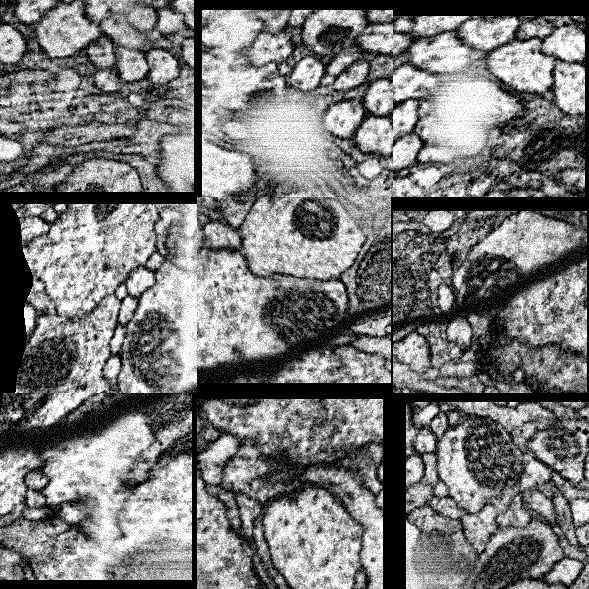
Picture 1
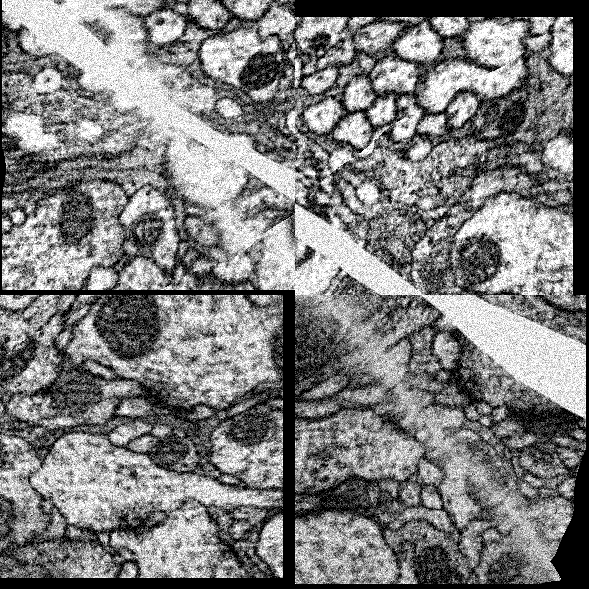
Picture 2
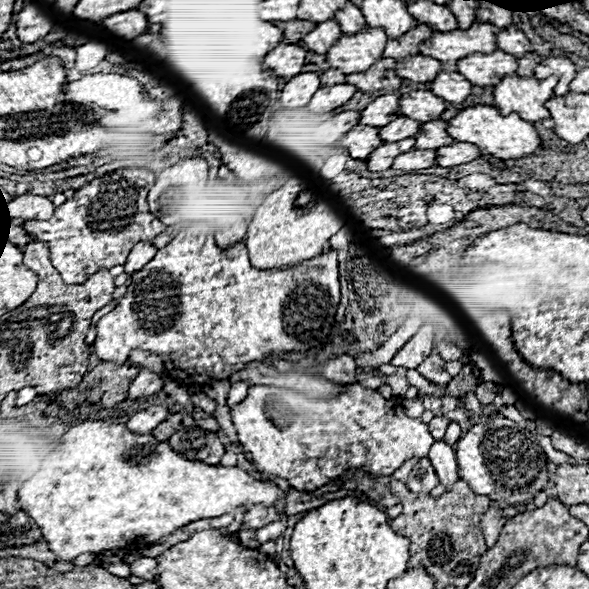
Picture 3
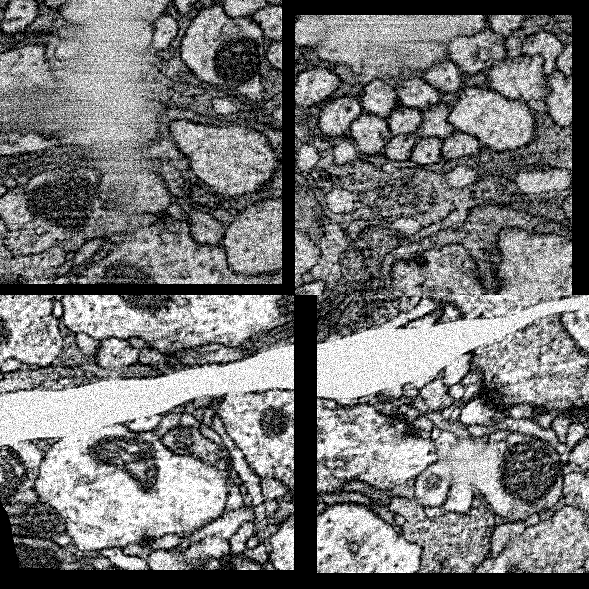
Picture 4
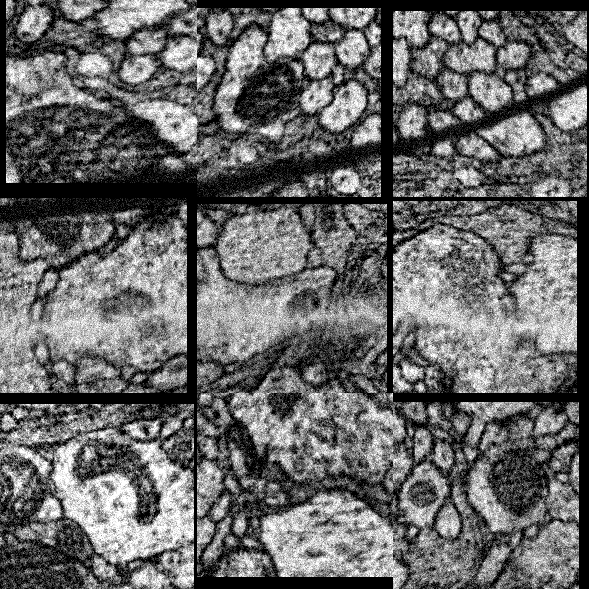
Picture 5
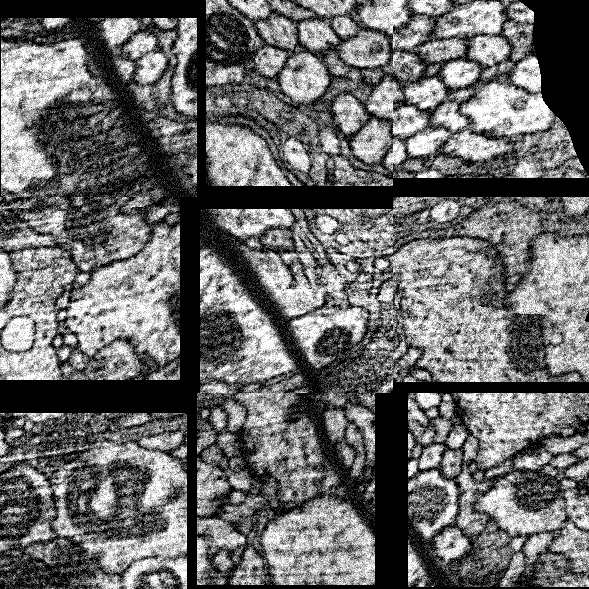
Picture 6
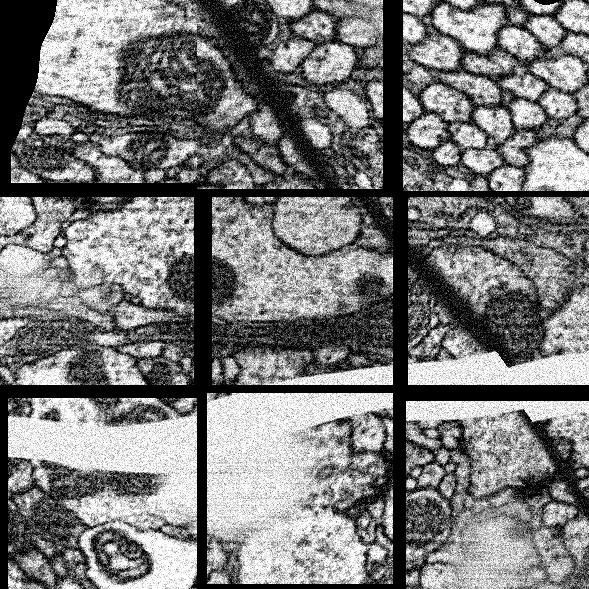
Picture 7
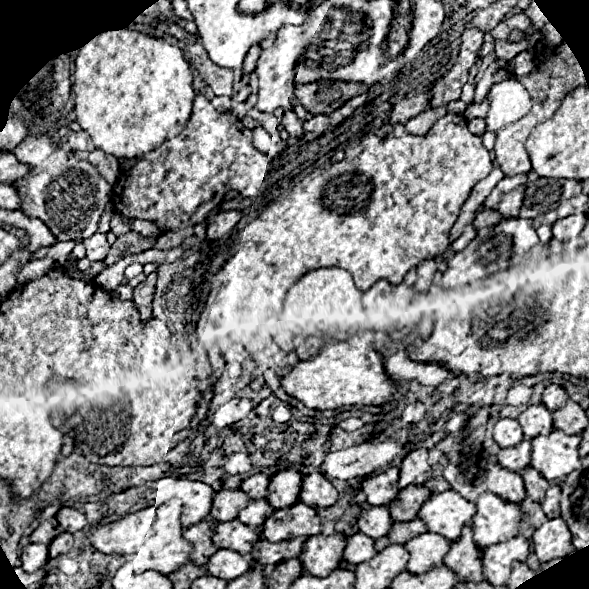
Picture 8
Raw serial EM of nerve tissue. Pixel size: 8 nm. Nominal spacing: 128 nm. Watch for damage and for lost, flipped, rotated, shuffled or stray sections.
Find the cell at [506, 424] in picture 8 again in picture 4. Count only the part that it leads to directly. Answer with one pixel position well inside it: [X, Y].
[164, 30]

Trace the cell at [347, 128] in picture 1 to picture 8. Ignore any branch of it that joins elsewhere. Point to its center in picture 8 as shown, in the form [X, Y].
[317, 490]

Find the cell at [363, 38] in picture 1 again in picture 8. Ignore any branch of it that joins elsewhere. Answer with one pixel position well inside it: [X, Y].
[249, 586]

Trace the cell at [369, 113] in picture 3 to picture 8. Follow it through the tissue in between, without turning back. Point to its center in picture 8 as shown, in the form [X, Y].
[299, 520]

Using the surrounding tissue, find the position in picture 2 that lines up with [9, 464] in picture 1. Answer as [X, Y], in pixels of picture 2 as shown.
[28, 484]

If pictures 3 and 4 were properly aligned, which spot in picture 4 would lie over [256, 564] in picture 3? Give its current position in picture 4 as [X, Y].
[238, 564]

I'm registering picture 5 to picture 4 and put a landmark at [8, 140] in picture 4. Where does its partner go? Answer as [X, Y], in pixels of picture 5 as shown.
[27, 168]

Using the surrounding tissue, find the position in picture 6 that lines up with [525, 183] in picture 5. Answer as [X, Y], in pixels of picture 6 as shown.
[510, 161]

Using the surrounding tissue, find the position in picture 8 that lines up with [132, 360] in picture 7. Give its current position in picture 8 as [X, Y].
[354, 89]

